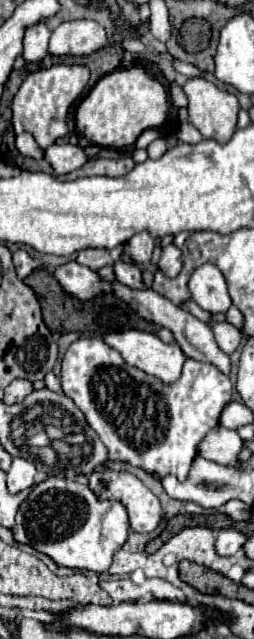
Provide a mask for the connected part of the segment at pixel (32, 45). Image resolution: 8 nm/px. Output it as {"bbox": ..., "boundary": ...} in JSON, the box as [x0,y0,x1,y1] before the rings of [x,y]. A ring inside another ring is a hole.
{"bbox":[24,21,50,61],"boundary":[[[44,21],[28,27],[24,35],[24,59],[26,61],[42,61],[44,55],[48,53],[48,39],[50,39],[50,29],[46,27]]]}

